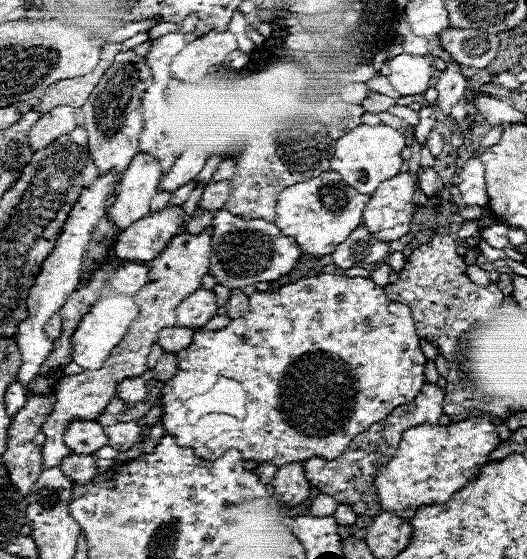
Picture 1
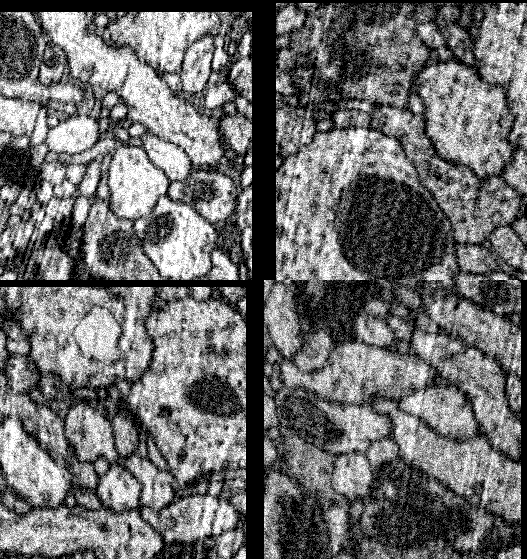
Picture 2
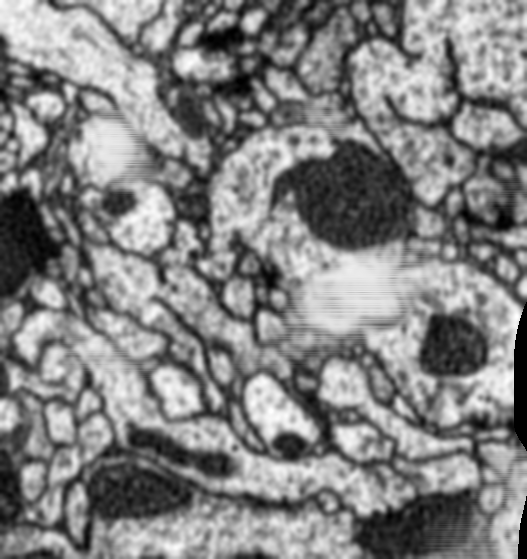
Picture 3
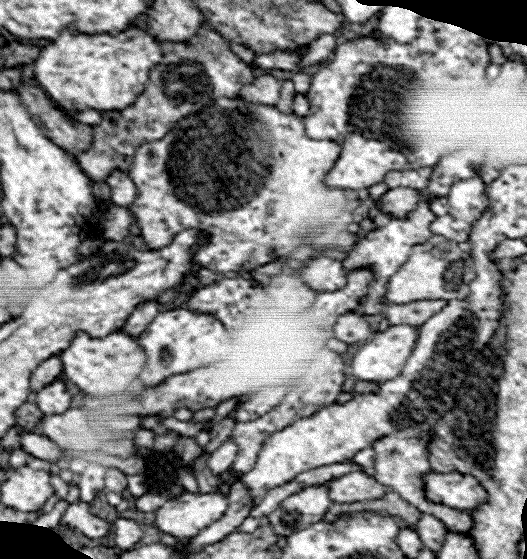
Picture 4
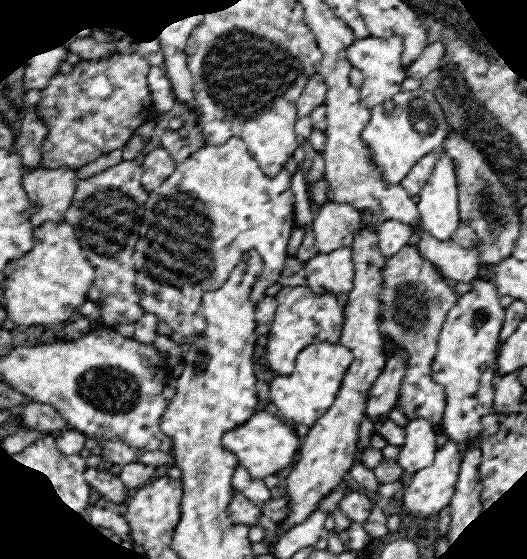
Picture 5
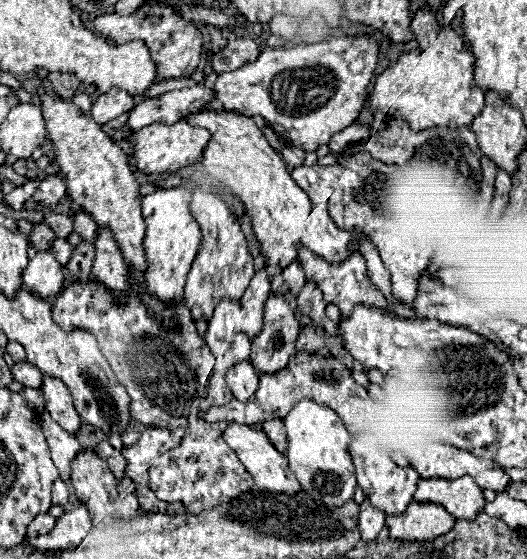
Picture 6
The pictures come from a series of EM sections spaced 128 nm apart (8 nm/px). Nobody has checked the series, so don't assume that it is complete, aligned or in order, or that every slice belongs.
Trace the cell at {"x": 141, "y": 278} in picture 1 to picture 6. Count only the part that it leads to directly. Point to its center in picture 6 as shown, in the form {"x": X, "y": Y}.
{"x": 243, "y": 379}

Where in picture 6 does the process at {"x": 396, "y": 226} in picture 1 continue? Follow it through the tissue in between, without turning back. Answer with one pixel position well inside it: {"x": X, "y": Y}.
{"x": 113, "y": 104}

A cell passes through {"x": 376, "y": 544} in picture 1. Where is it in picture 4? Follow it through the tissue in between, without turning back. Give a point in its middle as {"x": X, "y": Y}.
{"x": 174, "y": 17}

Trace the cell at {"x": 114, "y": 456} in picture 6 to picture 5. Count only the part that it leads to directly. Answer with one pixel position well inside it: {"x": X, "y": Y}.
{"x": 514, "y": 313}

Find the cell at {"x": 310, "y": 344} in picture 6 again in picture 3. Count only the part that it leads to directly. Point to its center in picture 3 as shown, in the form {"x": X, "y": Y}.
{"x": 305, "y": 339}

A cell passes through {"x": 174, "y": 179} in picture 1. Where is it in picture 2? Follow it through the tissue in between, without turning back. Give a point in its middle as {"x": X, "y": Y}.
{"x": 375, "y": 331}

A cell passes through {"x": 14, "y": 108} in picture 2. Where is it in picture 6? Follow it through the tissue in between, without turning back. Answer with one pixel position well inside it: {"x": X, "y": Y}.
{"x": 22, "y": 133}

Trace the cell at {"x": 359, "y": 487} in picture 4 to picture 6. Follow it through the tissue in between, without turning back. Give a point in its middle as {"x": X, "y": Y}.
{"x": 59, "y": 403}

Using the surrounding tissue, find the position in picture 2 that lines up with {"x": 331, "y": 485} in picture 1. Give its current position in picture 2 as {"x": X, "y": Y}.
{"x": 484, "y": 228}

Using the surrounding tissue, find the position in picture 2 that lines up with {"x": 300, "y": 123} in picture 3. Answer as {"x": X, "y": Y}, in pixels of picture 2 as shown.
{"x": 358, "y": 132}

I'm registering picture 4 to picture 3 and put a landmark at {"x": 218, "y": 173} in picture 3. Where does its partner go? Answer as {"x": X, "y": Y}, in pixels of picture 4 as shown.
{"x": 162, "y": 256}

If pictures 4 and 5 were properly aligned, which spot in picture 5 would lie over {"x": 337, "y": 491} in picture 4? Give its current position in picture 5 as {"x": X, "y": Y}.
{"x": 523, "y": 343}

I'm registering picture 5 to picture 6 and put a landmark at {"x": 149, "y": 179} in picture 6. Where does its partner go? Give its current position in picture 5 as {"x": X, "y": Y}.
{"x": 293, "y": 433}

